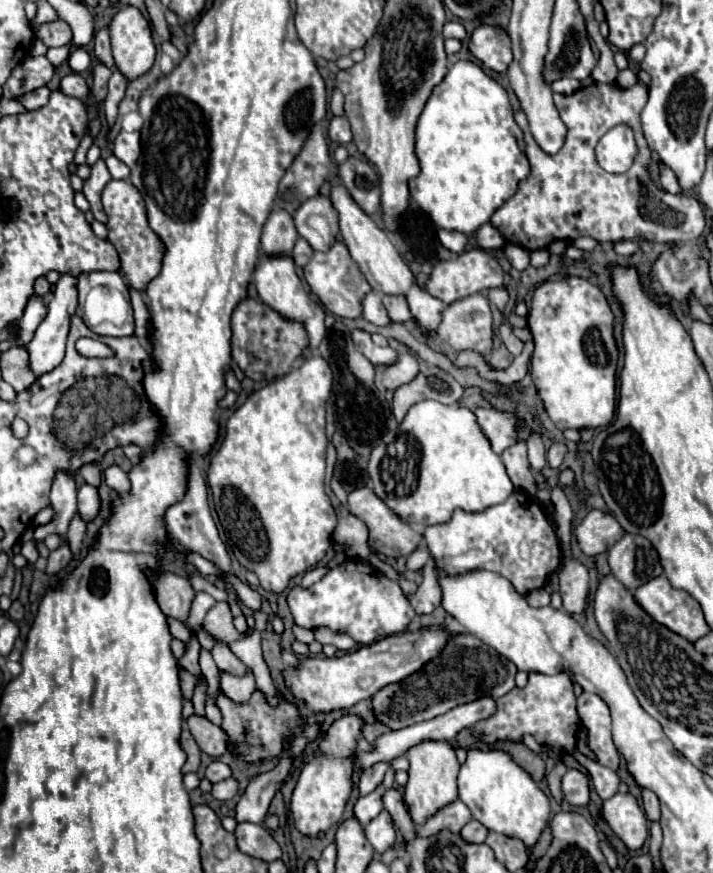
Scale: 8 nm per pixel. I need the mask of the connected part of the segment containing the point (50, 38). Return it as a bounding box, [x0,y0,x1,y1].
[37,19,71,47]

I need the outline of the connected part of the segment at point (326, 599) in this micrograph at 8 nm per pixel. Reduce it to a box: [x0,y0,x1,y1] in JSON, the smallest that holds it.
[287,559,415,645]

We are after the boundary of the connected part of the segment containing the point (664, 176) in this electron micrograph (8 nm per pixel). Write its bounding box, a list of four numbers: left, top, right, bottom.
[661,163,683,195]

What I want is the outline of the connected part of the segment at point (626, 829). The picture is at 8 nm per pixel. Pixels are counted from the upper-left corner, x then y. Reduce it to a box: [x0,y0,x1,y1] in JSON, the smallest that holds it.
[601,793,649,849]

